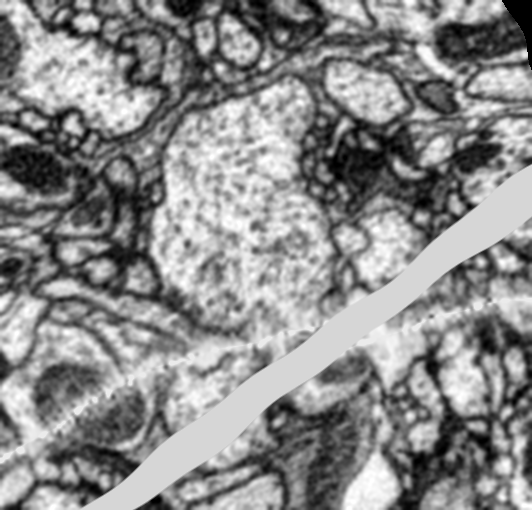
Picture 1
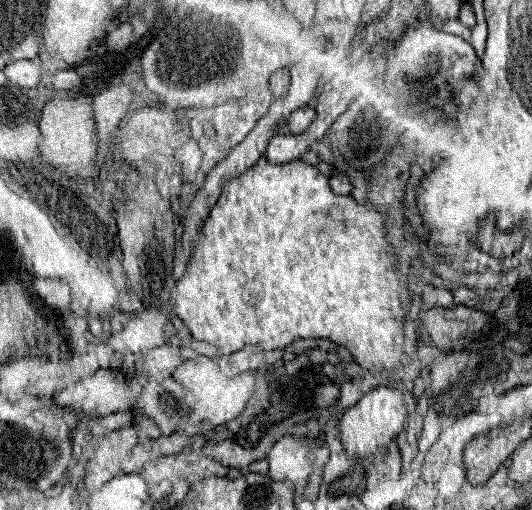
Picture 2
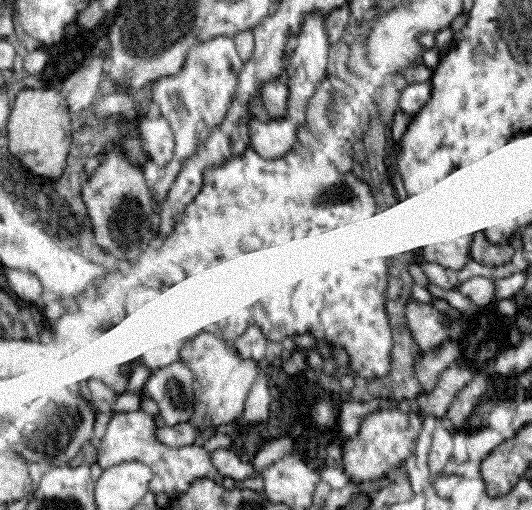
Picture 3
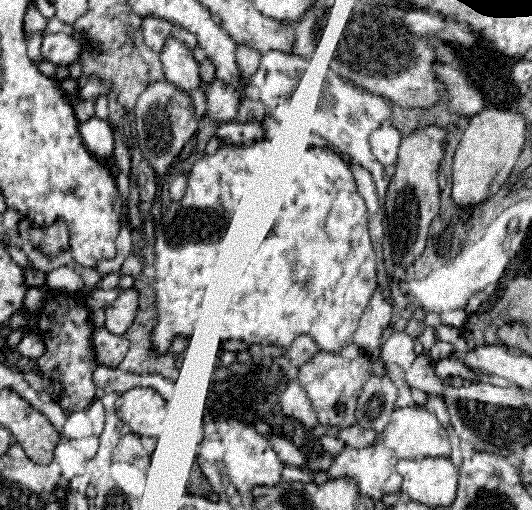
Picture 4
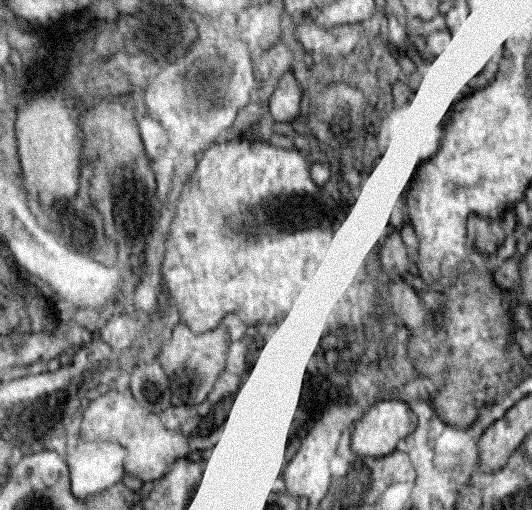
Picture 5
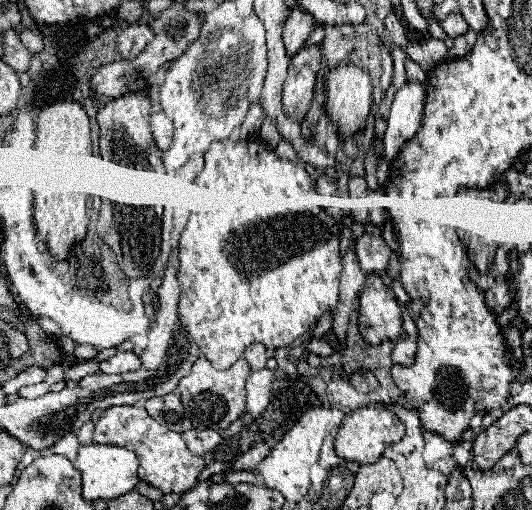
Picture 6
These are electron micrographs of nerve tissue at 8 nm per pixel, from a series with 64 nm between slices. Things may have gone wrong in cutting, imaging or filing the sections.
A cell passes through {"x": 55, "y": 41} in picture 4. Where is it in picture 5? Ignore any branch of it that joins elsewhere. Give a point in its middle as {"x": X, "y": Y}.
{"x": 439, "y": 44}

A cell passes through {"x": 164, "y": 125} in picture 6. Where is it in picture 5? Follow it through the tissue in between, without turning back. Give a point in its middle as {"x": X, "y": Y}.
{"x": 154, "y": 138}

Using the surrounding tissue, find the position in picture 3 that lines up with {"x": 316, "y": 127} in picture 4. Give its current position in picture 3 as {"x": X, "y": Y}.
{"x": 217, "y": 119}

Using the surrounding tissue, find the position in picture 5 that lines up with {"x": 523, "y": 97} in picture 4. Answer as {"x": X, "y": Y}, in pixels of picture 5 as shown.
{"x": 23, "y": 73}

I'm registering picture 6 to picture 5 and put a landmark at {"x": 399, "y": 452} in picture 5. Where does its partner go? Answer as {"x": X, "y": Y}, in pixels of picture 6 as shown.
{"x": 386, "y": 459}

